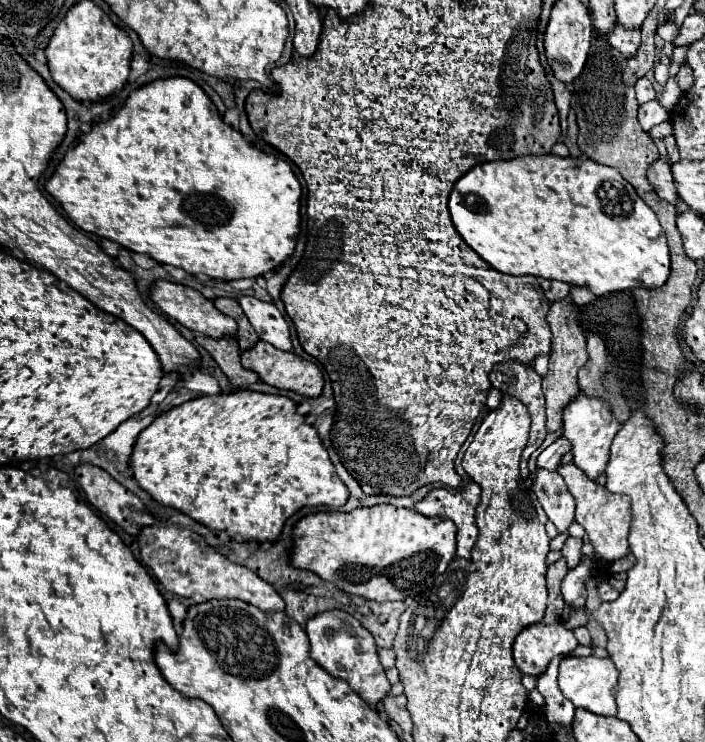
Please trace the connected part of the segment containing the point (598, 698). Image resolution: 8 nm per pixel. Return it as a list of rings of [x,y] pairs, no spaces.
[[[565,657],[559,665],[559,687],[563,695],[581,709],[587,709],[595,715],[613,717],[617,713],[615,707],[615,691],[617,691],[617,669],[611,659],[599,657]]]

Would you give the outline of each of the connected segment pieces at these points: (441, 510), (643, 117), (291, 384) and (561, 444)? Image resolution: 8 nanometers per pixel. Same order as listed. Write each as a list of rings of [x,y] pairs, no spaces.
[[[469,483],[465,489],[433,489],[419,503],[415,503],[415,511],[423,515],[441,515],[451,519],[457,525],[457,555],[463,559],[471,557],[473,543],[477,541],[477,525],[475,525],[475,507],[481,499],[481,487],[477,483]]]
[[[653,99],[651,103],[645,103],[645,105],[639,107],[639,117],[637,119],[639,119],[643,131],[649,131],[651,127],[667,121],[669,119],[669,111],[657,99]]]
[[[259,341],[253,349],[243,351],[241,363],[243,363],[243,367],[255,371],[267,385],[273,385],[277,389],[295,391],[295,393],[299,393],[303,397],[309,397],[309,399],[319,397],[321,391],[323,391],[323,375],[321,375],[319,367],[315,363],[305,361],[299,355],[295,355],[295,353],[279,351],[279,349],[275,349],[273,345],[265,343],[265,341]]]
[[[559,437],[555,439],[539,457],[537,457],[537,467],[539,469],[547,469],[547,471],[555,471],[559,461],[561,461],[561,455],[571,451],[571,443],[565,439],[565,437]]]

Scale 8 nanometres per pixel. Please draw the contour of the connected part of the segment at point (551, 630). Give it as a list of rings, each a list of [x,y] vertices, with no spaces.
[[[563,623],[555,625],[531,625],[519,633],[513,643],[513,659],[521,673],[539,677],[557,655],[567,655],[577,647],[573,631],[567,631]]]

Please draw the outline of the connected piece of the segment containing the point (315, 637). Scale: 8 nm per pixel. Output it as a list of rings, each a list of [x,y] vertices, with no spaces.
[[[327,611],[309,619],[307,637],[311,643],[311,657],[333,677],[345,679],[349,687],[369,705],[379,703],[391,691],[391,683],[385,677],[385,669],[377,657],[377,645],[371,633],[351,615],[339,611]]]

